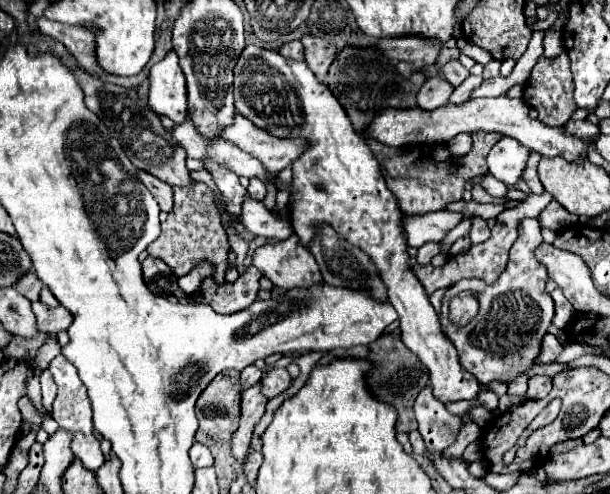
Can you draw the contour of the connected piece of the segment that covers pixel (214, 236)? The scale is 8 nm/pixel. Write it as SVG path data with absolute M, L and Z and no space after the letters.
M192 182L190 186L174 186L174 206L168 214L168 218L162 222L162 234L158 240L154 240L146 252L154 258L164 260L176 276L184 276L192 270L192 266L200 260L210 260L216 264L216 282L224 280L226 268L228 268L228 236L220 222L220 212L214 204L212 190L202 182Z

